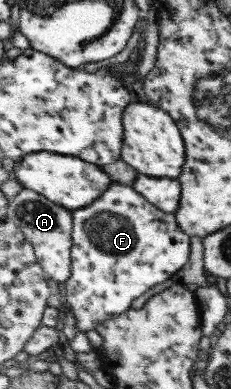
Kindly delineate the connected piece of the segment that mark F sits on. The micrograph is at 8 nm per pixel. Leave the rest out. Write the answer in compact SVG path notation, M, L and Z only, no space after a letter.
M113 182L107 191L98 199L93 201L91 205L71 211L74 217L73 226L73 247L72 247L72 276L65 282L67 308L71 310L75 317L76 330L85 332L95 329L95 326L101 322L107 321L109 318L127 313L137 303L141 302L142 295L145 295L151 287L155 285L165 286L169 280L179 269L183 269L189 263L189 255L191 255L191 236L185 233L178 224L174 213L167 213L165 210L159 209L147 198L139 193L132 185L122 184L121 182Z

